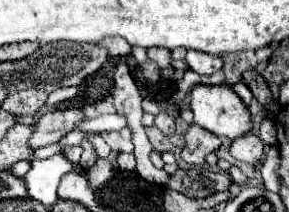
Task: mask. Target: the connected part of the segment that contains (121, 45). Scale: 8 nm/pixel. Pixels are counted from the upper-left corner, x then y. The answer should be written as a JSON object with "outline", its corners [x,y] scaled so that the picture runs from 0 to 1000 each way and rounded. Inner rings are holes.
{"outline":[[[377,170],[377,179],[356,179],[356,189],[329,198],[329,208],[370,226],[370,245],[384,264],[433,264],[433,255],[453,245],[453,217],[439,208],[439,189],[433,179],[412,179],[412,170]]]}

